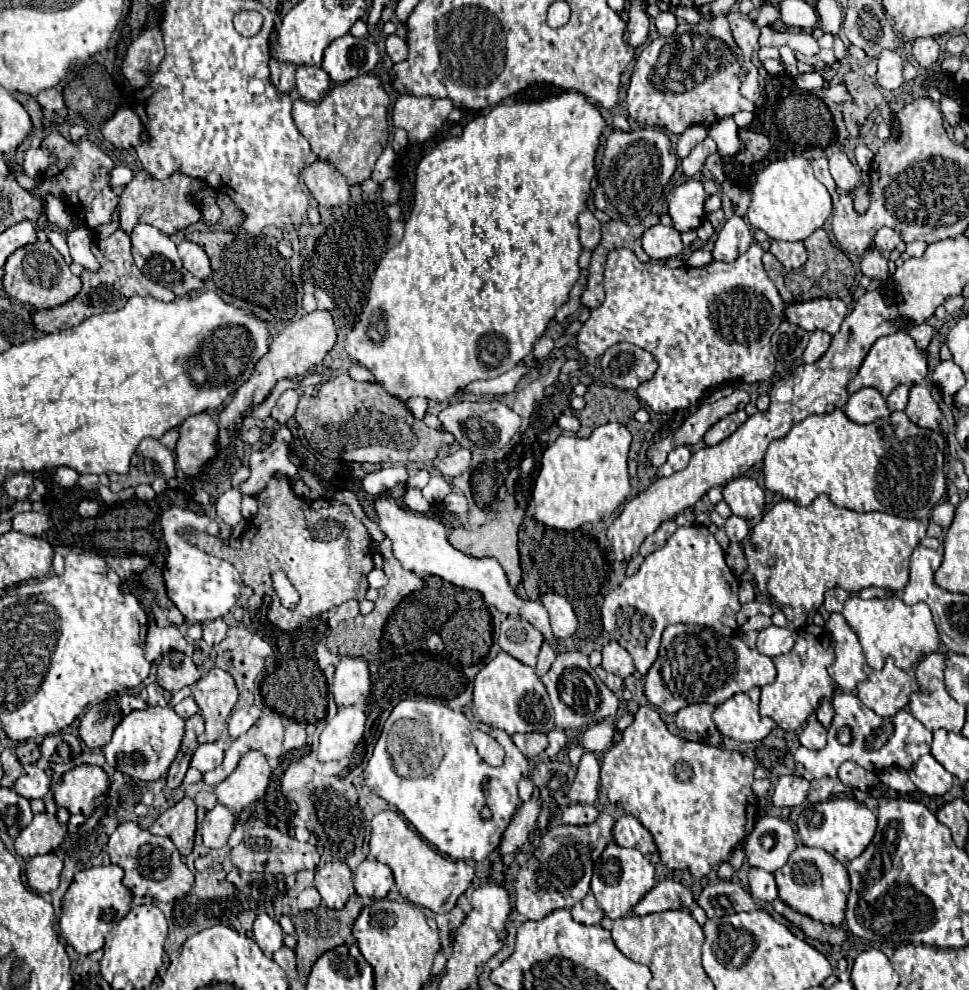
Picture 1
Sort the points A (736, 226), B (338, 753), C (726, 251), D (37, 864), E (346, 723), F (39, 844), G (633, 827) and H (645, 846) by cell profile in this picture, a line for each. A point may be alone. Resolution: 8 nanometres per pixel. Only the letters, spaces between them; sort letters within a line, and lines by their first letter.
A C
B E
D
F
G H

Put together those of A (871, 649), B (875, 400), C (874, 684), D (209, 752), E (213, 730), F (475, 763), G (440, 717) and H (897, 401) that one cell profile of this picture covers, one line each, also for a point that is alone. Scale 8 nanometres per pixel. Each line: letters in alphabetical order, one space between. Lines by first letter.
A
B
C
D
E
F G
H

